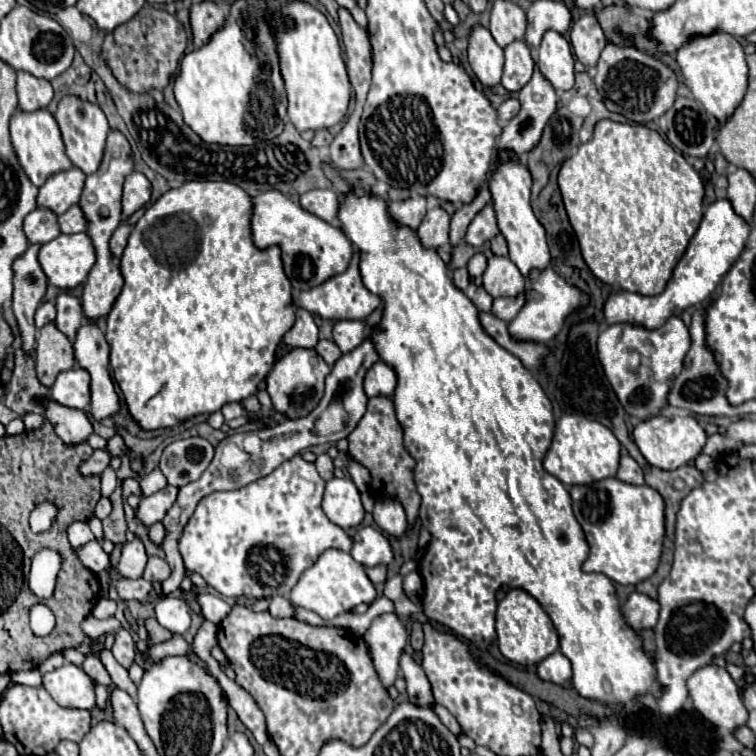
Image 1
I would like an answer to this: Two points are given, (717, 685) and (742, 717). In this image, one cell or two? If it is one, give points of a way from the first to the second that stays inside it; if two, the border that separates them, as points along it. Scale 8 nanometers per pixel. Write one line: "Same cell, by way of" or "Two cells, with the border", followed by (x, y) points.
Same cell, by way of (728, 703)

